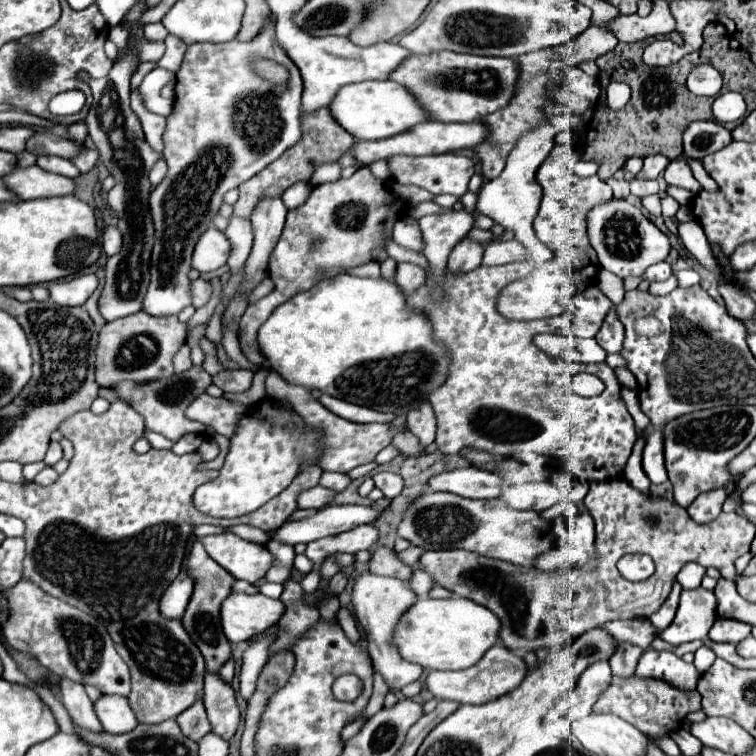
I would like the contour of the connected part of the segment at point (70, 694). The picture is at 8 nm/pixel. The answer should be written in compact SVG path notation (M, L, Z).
M61 680L61 702L65 704L69 716L73 722L89 732L105 732L103 726L99 726L99 718L95 718L93 704L81 684L75 684L71 680Z

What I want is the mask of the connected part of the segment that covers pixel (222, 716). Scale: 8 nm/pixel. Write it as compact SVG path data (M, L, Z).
M219 674L205 676L205 696L203 704L213 726L213 732L223 740L231 740L237 732L241 712L235 702L235 690L225 684Z

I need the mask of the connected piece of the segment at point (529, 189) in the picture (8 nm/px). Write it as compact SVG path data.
M573 112L545 118L539 126L535 126L533 130L529 130L527 134L523 134L519 138L519 144L511 150L511 154L507 158L505 170L495 180L485 182L479 190L477 212L493 218L497 224L511 230L515 234L515 240L527 248L529 258L535 262L545 262L551 258L551 250L547 246L543 246L533 232L533 218L535 218L535 214L539 210L539 202L541 202L541 186L535 182L535 172L543 164L543 160L549 156L551 148L555 146L557 132L577 130L583 126L585 126L583 118L579 114L573 114Z

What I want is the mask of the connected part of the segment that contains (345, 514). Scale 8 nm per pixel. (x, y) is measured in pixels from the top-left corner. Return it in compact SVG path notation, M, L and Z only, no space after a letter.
M353 504L327 506L311 518L285 522L275 532L269 532L269 538L281 544L289 544L289 546L295 546L299 542L309 544L313 540L351 530L353 526L375 522L377 516L379 514L367 506L353 506Z

